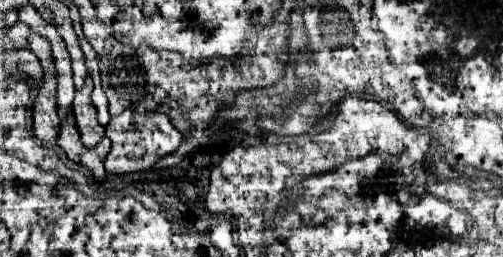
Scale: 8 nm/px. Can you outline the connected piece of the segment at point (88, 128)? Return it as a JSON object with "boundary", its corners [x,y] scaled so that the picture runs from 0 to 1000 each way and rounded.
{"boundary":[[[173,292],[169,331],[161,346],[153,346],[149,393],[145,393],[153,502],[161,518],[161,549],[173,572],[189,572],[197,556],[197,541],[209,525],[209,494],[193,471],[193,424],[181,401],[181,354],[185,354],[185,315]]]}

